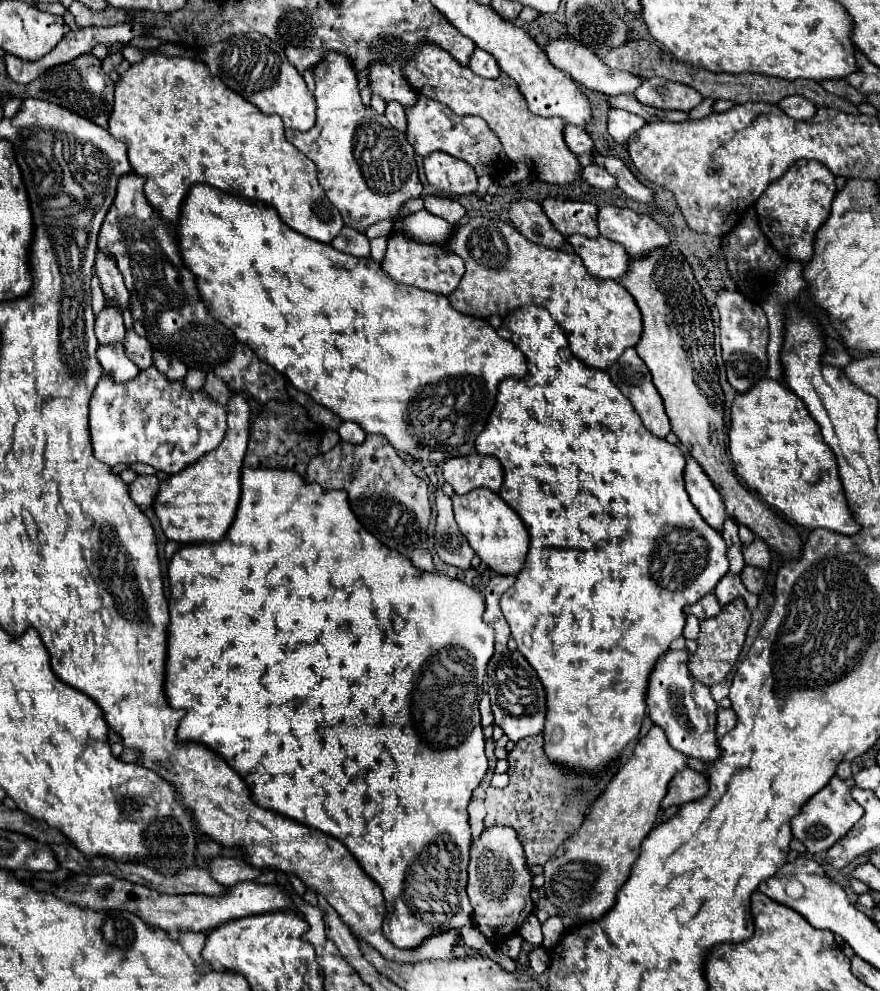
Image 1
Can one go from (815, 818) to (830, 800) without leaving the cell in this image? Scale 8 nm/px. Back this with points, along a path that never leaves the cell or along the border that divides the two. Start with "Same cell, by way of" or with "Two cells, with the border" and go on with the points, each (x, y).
Same cell, by way of (816, 800)

